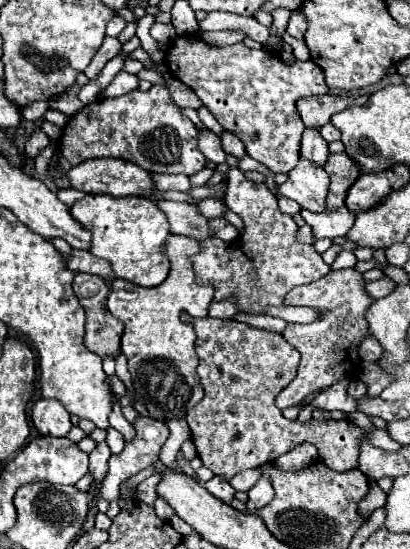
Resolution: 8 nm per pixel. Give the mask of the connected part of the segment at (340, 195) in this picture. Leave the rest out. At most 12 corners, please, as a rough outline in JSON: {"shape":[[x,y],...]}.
{"shape":[[345,152],[329,154],[327,210],[345,206],[361,170]]}

